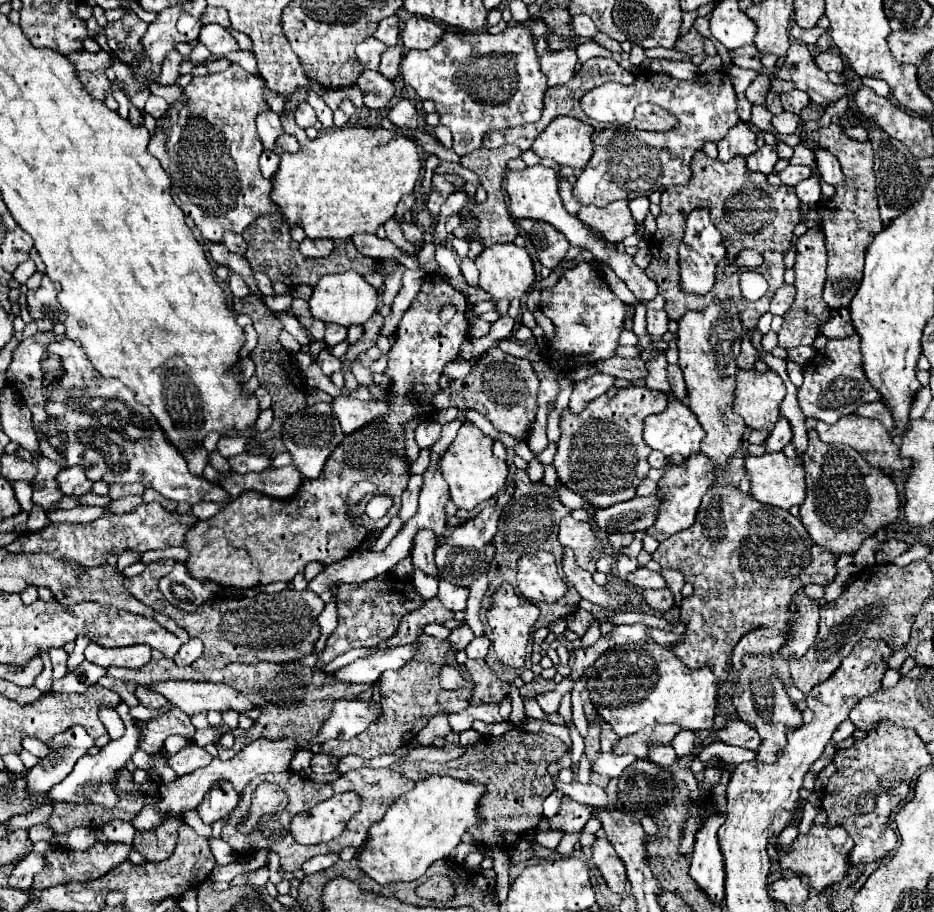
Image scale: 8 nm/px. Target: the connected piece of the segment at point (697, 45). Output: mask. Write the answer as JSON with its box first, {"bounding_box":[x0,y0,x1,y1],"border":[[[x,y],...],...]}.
{"bounding_box":[676,28,704,56],"border":[[[690,28],[690,32],[682,34],[676,42],[676,50],[688,54],[688,56],[696,56],[696,54],[704,54],[704,38],[698,34],[696,28]]]}

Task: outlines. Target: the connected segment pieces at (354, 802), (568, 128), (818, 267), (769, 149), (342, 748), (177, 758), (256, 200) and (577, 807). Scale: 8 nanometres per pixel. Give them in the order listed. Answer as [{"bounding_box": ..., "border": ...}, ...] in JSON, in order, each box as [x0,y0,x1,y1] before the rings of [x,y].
[{"bounding_box":[292,794,358,844],"border":[[[336,794],[292,820],[292,836],[300,844],[320,844],[334,840],[358,812],[358,794]]]},{"bounding_box":[532,120,594,170],"border":[[[552,120],[552,124],[534,140],[532,150],[540,158],[552,158],[562,166],[582,170],[592,156],[592,132],[594,128],[580,120]]]},{"bounding_box":[778,226,830,350],"border":[[[818,226],[810,228],[802,238],[796,240],[796,298],[790,306],[790,310],[784,314],[784,324],[778,332],[778,346],[784,350],[796,348],[796,346],[812,346],[814,338],[818,336],[818,326],[824,324],[830,316],[828,304],[822,300],[822,290],[826,282],[826,252],[824,252],[824,234],[818,230]]]},{"bounding_box":[746,144,778,174],"border":[[[764,144],[760,150],[756,150],[754,154],[750,154],[746,158],[746,166],[752,172],[762,172],[762,174],[770,174],[774,170],[774,164],[778,162],[778,152],[776,146],[768,146]]]},{"bounding_box":[320,654,472,759],"border":[[[418,654],[408,666],[404,666],[400,670],[382,672],[378,678],[380,696],[382,696],[380,704],[384,704],[382,720],[376,720],[376,724],[372,724],[370,728],[366,728],[352,740],[324,742],[320,746],[320,752],[328,754],[328,756],[336,756],[336,758],[346,756],[346,754],[356,754],[356,756],[366,759],[372,759],[380,754],[392,754],[396,748],[412,742],[418,736],[418,732],[426,726],[426,722],[440,710],[446,710],[446,712],[464,710],[468,706],[466,698],[470,696],[472,688],[464,686],[462,690],[444,690],[438,686],[434,672],[436,672],[436,666],[432,666],[432,660],[428,654]]]},{"bounding_box":[168,744,212,776],"border":[[[192,744],[192,746],[188,746],[188,748],[184,748],[184,750],[180,750],[178,754],[172,754],[172,756],[168,758],[168,764],[172,766],[172,770],[174,770],[178,776],[184,776],[184,774],[194,772],[194,770],[198,770],[198,768],[204,768],[204,766],[208,766],[210,762],[212,762],[212,756],[210,756],[204,748],[200,748],[200,746],[196,746],[196,744]]]},{"bounding_box":[148,64,276,242],"border":[[[232,64],[218,74],[192,78],[184,88],[184,96],[188,96],[192,104],[188,108],[170,108],[166,116],[158,120],[158,132],[148,144],[148,152],[160,160],[172,180],[170,194],[174,202],[194,220],[204,242],[222,242],[224,232],[242,234],[256,216],[276,212],[276,204],[268,200],[270,180],[266,180],[258,168],[258,158],[264,146],[256,134],[256,116],[268,110],[268,104],[262,98],[262,84],[262,78],[246,72],[238,64]]]},{"bounding_box":[548,796,590,834],"border":[[[564,796],[560,812],[554,818],[548,820],[548,828],[550,830],[560,830],[560,832],[566,832],[566,834],[568,832],[580,832],[588,818],[590,818],[590,812],[584,804]]]}]

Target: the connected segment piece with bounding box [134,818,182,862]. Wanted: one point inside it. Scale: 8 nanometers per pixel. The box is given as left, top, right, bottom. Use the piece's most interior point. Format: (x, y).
(158, 845)

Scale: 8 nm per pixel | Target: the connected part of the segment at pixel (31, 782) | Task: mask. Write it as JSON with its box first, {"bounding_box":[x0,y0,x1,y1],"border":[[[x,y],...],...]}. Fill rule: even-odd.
{"bounding_box":[26,726,94,794],"border":[[[76,726],[68,732],[54,736],[48,744],[50,754],[48,758],[40,760],[38,766],[28,770],[26,776],[26,790],[28,794],[46,794],[54,784],[62,780],[68,772],[72,772],[78,758],[88,754],[88,748],[94,746],[94,740],[84,732],[84,728]]]}

